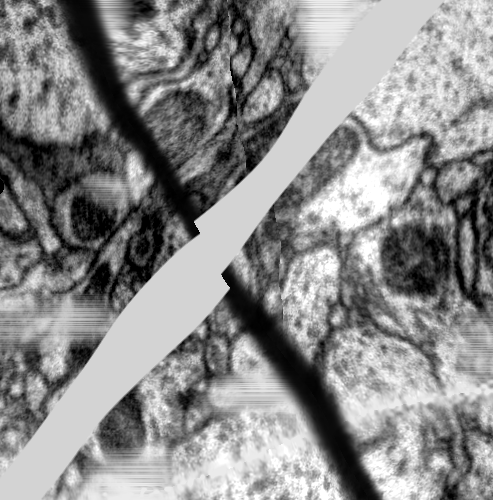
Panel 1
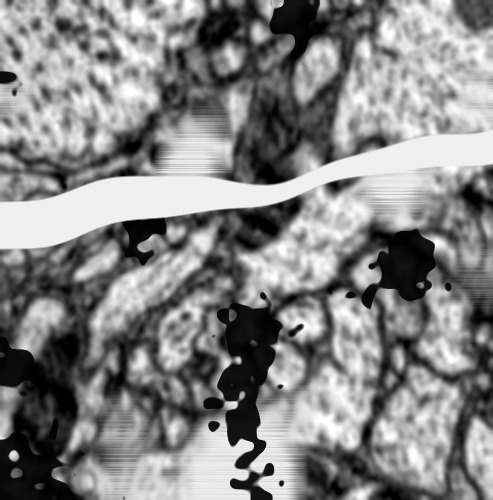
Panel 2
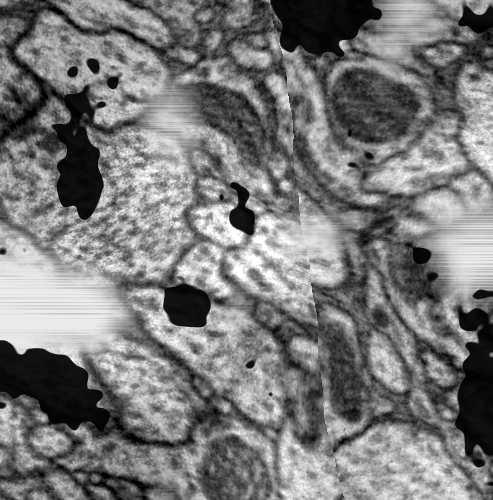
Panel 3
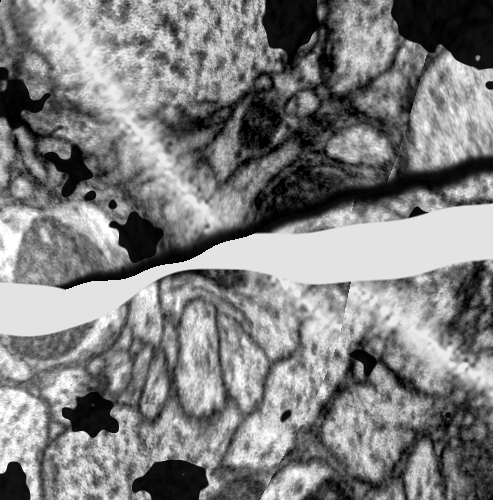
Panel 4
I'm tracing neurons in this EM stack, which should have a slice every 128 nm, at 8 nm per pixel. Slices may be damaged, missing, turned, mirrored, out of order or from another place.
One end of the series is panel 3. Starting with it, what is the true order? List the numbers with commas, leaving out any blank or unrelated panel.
3, 1, 4, 2

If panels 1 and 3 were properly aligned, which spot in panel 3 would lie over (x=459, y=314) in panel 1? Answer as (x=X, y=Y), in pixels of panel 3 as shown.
(x=186, y=495)

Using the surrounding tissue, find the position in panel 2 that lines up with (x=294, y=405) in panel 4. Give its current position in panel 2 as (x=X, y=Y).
(x=338, y=375)

